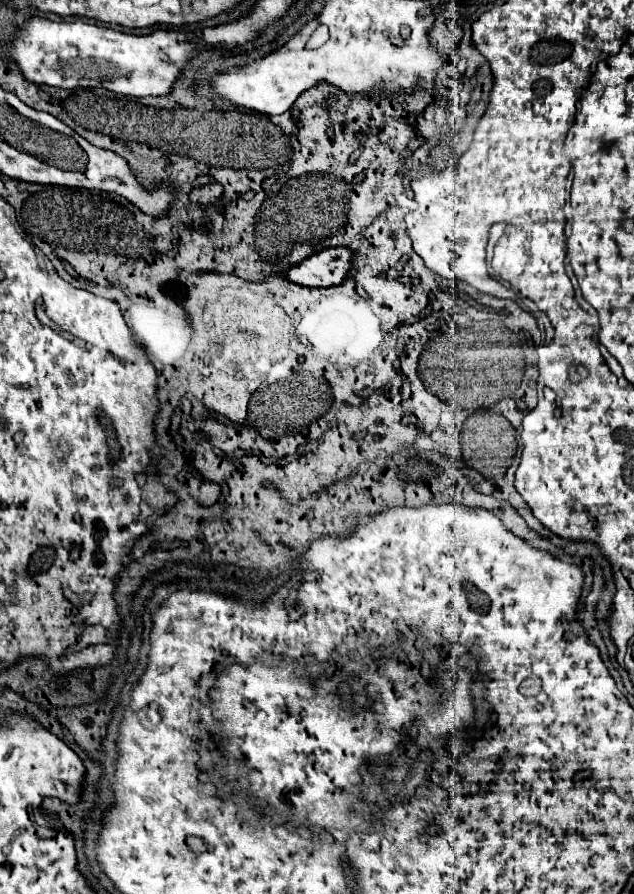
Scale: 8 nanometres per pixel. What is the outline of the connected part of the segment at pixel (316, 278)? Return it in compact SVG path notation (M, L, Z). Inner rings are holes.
M331 247L291 267L289 271L285 271L285 277L305 287L341 285L349 277L351 259L353 251L349 247L337 247L337 249Z

